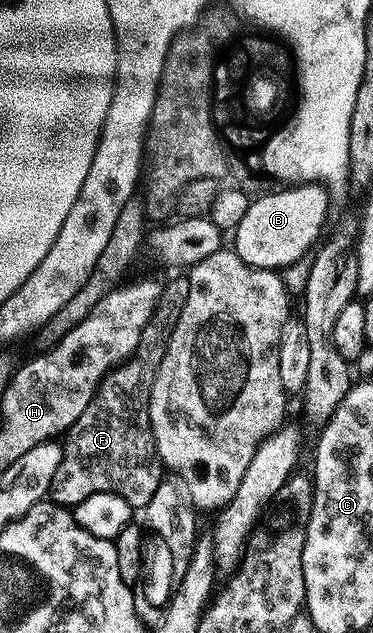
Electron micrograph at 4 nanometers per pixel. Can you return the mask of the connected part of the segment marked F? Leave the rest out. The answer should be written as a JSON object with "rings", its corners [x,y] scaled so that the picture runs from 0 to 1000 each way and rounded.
{"rings":[[[501,436],[461,438],[437,445],[429,469],[418,476],[402,504],[381,517],[375,539],[365,543],[362,556],[349,564],[319,572],[290,585],[257,610],[257,621],[241,630],[241,637],[220,656],[182,678],[166,690],[166,728],[139,752],[139,761],[129,769],[126,784],[153,798],[196,801],[225,791],[255,777],[300,777],[306,782],[338,788],[338,795],[354,798],[357,806],[375,807],[402,795],[413,776],[434,755],[434,736],[418,719],[418,701],[408,686],[408,670],[397,654],[397,632],[408,616],[408,600],[434,573],[434,561],[445,561],[450,537],[461,528],[461,518],[472,513],[477,498],[488,498],[488,485],[499,485],[499,466],[509,466],[509,447]]]}

